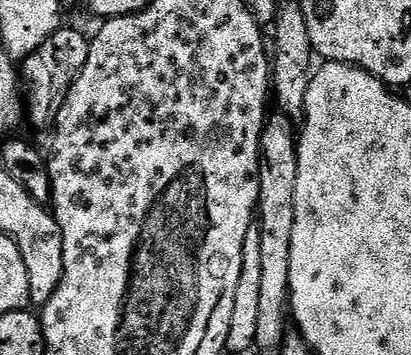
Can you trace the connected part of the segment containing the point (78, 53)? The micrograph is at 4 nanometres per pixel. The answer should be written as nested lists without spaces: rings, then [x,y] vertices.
[[[63,25],[58,31],[41,45],[39,49],[22,60],[21,83],[25,88],[25,119],[35,127],[54,128],[55,118],[65,105],[65,97],[73,85],[73,81],[85,69],[85,61],[89,57],[91,40],[85,34],[74,31],[68,25]]]

